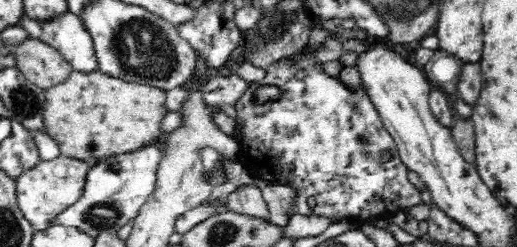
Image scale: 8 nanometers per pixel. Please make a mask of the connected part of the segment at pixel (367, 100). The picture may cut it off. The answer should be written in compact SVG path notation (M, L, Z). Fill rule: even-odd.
M309 47L299 49L297 53L269 63L265 75L257 81L249 81L243 93L235 101L235 135L232 139L237 144L237 151L232 155L219 152L216 164L205 170L207 185L213 189L229 183L231 174L227 167L231 163L242 165L250 174L264 179L273 185L284 185L292 193L288 197L288 215L320 217L331 223L349 222L353 226L362 224L375 225L379 221L393 222L393 217L405 213L413 205L421 205L419 189L407 178L405 163L394 137L385 128L383 116L372 94L364 83L351 89L339 77L325 71L325 62L320 58L320 51ZM266 85L278 86L281 96L278 100L265 102L261 106L251 101L251 94Z

